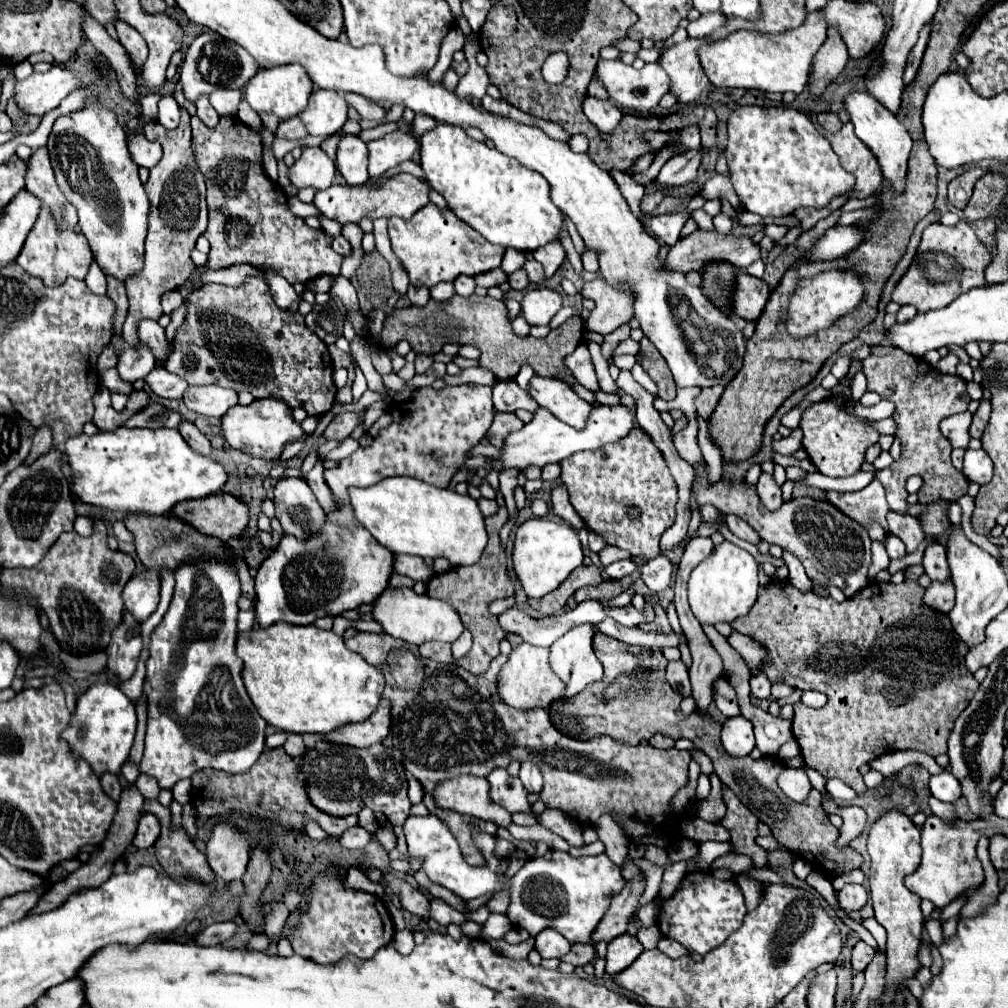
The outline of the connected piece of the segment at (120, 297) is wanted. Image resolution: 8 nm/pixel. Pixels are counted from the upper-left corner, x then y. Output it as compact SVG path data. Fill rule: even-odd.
M106 277L108 279L108 297L114 301L116 305L116 317L114 317L114 333L122 331L124 319L128 315L128 297L126 297L126 289L124 283L116 281L114 277Z

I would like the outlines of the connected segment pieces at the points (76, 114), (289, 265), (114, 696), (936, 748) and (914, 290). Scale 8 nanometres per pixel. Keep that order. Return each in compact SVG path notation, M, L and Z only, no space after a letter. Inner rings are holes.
M90 105L56 119L46 145L56 183L78 209L78 225L106 275L124 281L142 269L150 201L128 153L128 133L106 105Z
M192 117L192 149L194 149L194 157L196 157L196 165L198 165L198 169L200 169L200 173L206 177L206 187L208 187L208 229L206 229L206 233L204 233L204 237L210 241L210 253L208 253L208 261L204 263L204 265L200 265L200 267L196 267L194 271L192 271L192 275L188 277L188 281L184 283L184 287L182 287L182 295L184 295L184 301L182 301L182 305L172 313L172 321L170 321L170 325L166 327L166 341L168 341L168 353L166 353L166 357L160 361L160 365L164 365L164 361L168 359L168 355L172 353L172 349L174 349L174 335L176 335L176 329L184 323L184 317L186 317L186 307L188 307L188 293L192 293L194 289L198 289L200 285L198 285L198 281L200 281L200 277L204 275L204 273L208 273L208 271L218 271L218 269L228 269L228 267L232 267L232 265L242 265L242 263L248 263L248 265L254 265L254 267L258 267L258 269L262 269L262 267L272 267L276 273L280 273L290 285L294 285L294 283L308 283L310 279L316 279L316 277L320 277L320 275L334 275L334 277L338 277L340 275L340 263L342 263L342 257L338 255L338 253L334 253L332 251L332 237L330 235L326 235L322 229L312 229L312 227L308 227L306 223L304 223L304 219L302 217L296 217L296 215L292 215L292 211L288 209L288 195L286 195L286 191L278 185L278 183L274 183L268 175L266 175L266 171L264 171L264 165L262 165L262 137L254 131L254 129L250 129L248 125L244 125L238 117L220 117L220 123L214 127L214 129L210 129L210 127L206 127L198 117Z
M94 683L86 693L78 697L76 713L72 715L70 727L64 731L64 739L70 743L76 755L84 757L94 773L104 771L118 773L122 763L128 759L130 747L136 733L136 707L134 703L112 683Z
M774 579L772 583L764 585L762 591L758 593L758 601L754 603L752 611L738 617L732 625L736 631L752 637L754 641L758 641L766 651L768 651L768 657L764 659L760 671L772 681L772 683L786 683L794 689L818 689L822 693L828 696L828 702L822 709L812 709L812 707L806 707L802 703L796 703L794 705L794 719L792 719L792 731L794 731L794 737L800 745L800 751L802 751L802 757L804 757L804 763L812 769L816 769L818 773L822 773L824 777L838 777L840 781L844 781L846 785L850 785L856 793L864 793L866 791L866 785L862 781L862 773L860 773L860 767L870 763L872 759L884 755L884 753L892 753L892 751L900 751L900 749L916 749L916 751L924 751L932 757L940 755L940 753L946 753L946 741L948 741L948 735L952 731L952 725L956 721L956 717L968 707L968 701L974 697L976 689L978 689L978 681L974 679L974 675L966 669L964 665L964 655L968 651L968 645L964 645L962 641L958 641L954 629L952 629L952 623L950 623L950 617L946 613L936 613L936 609L928 609L922 601L924 597L924 587L918 585L918 581L904 581L904 583L874 583L874 585L868 585L864 587L860 593L856 593L854 597L838 603L834 601L832 597L820 597L816 595L814 591L806 591L802 593L800 589L796 589L790 581L780 581L780 579Z
M960 221L954 227L932 223L922 233L922 241L918 245L912 265L908 267L904 277L896 283L892 291L892 301L898 305L914 305L918 313L942 309L970 287L986 285L984 269L990 265L990 261L992 261L990 251L978 241L968 223Z

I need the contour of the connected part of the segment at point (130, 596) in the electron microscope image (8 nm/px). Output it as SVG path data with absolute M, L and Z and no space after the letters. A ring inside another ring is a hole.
M142 571L126 583L122 591L124 607L130 611L136 621L146 621L158 607L158 591L160 591L160 579L154 571Z

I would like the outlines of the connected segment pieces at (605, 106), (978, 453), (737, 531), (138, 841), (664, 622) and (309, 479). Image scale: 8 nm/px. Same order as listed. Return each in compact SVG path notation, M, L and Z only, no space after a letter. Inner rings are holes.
M594 97L584 99L584 113L590 119L590 123L594 123L598 131L606 135L612 135L624 117L622 111L614 103L600 101Z
M966 449L964 455L964 475L968 481L974 481L978 485L984 485L992 479L992 461L984 449Z
M726 515L726 525L728 525L728 529L736 535L736 537L740 537L740 539L744 539L744 541L750 541L750 543L758 543L760 541L760 535L752 529L752 525L748 525L748 521L744 521L742 517L736 517L736 515Z
M144 813L142 819L140 819L136 837L134 837L134 847L138 847L138 849L152 847L156 843L158 835L160 835L160 823L158 823L158 819L154 815L150 815L150 813Z
M646 597L646 603L652 605L652 609L656 609L656 617L654 617L654 621L648 627L642 625L640 629L645 632L656 631L656 633L664 633L664 635L672 633L672 627L668 623L668 617L666 617L666 611L662 609L662 605L654 597Z
M318 460L314 468L305 476L305 481L312 489L322 509L330 515L338 509L338 505L336 505L334 496L324 480L324 470L322 461Z

